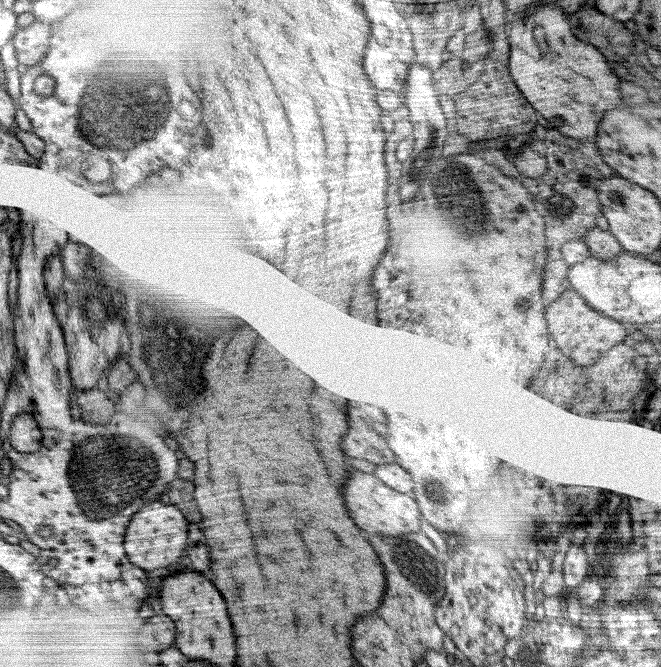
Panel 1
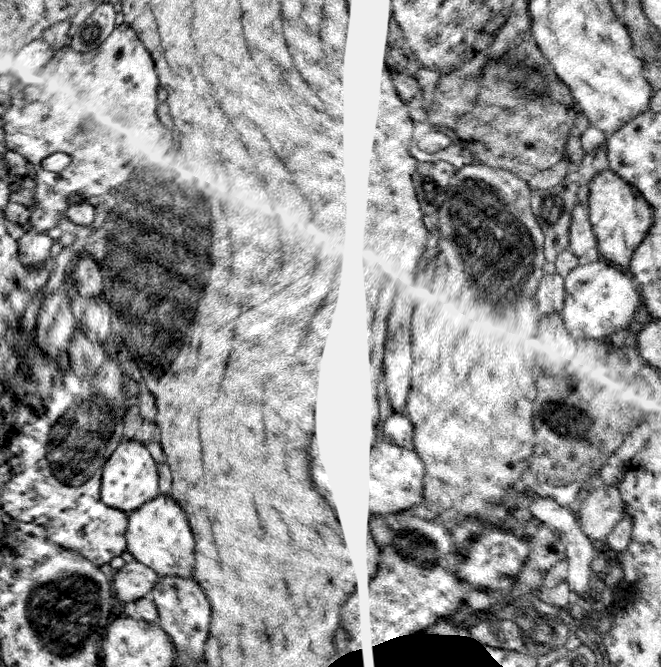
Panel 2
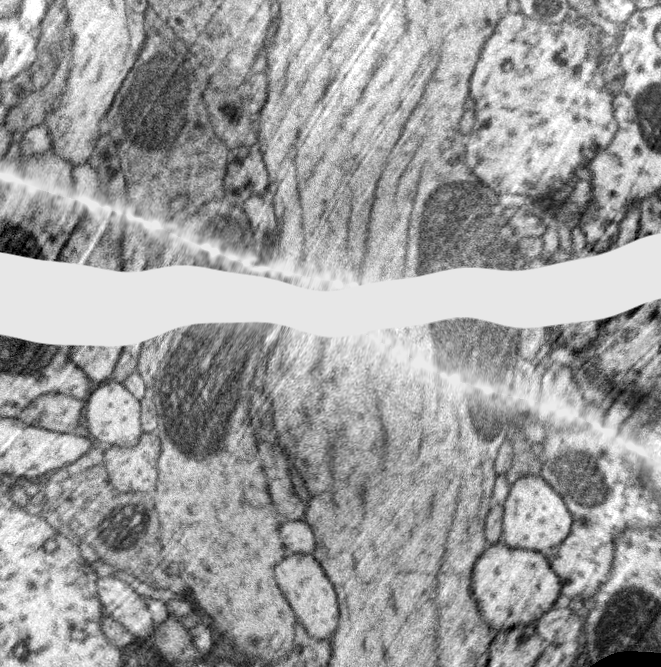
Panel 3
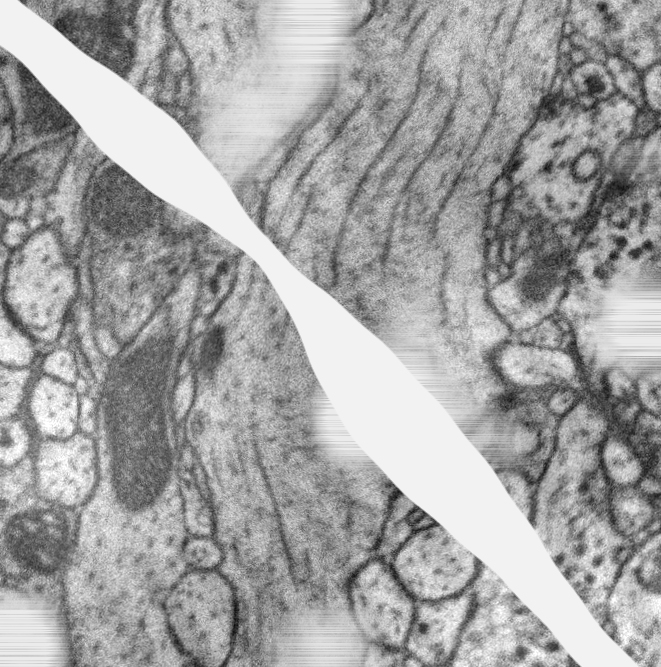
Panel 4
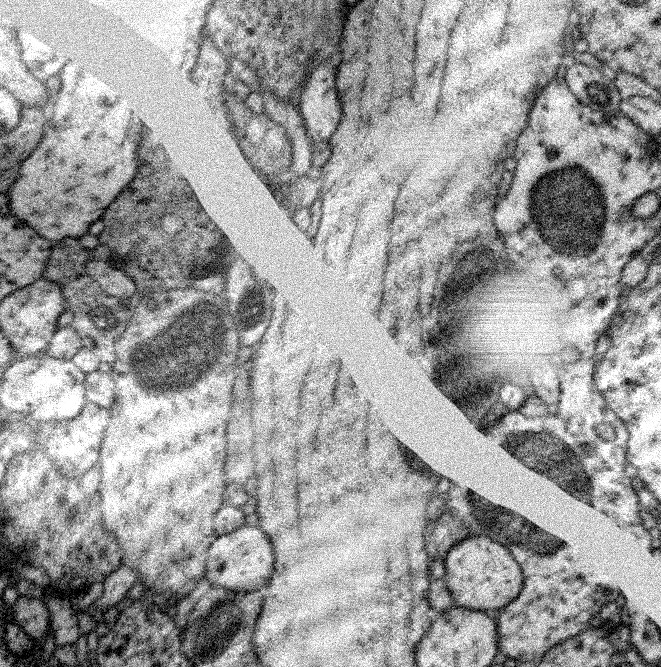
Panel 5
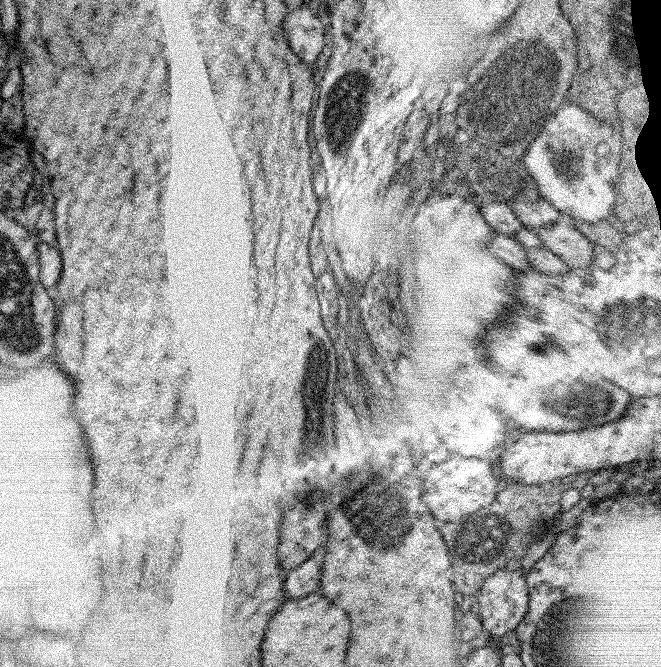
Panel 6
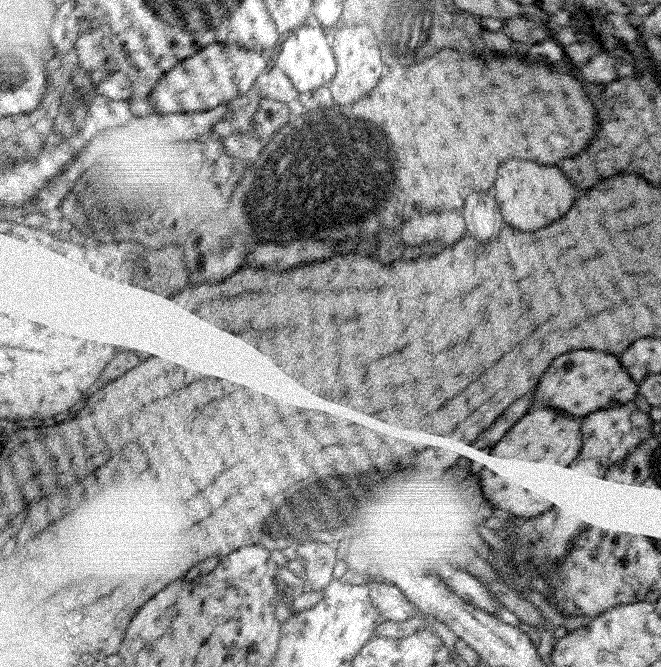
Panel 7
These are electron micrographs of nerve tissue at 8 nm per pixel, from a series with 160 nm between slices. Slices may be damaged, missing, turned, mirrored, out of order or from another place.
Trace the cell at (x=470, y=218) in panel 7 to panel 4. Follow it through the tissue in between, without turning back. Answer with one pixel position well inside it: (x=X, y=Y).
(x=203, y=553)

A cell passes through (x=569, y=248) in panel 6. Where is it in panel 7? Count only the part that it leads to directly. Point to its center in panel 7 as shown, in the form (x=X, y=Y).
(x=95, y=53)

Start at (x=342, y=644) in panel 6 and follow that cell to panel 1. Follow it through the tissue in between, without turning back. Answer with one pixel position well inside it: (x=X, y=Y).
(x=383, y=512)

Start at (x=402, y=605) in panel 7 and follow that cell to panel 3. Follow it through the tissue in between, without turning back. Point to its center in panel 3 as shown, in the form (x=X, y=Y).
(x=580, y=333)

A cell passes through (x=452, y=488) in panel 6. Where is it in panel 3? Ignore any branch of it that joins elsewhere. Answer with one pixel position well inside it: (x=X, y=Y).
(x=137, y=470)

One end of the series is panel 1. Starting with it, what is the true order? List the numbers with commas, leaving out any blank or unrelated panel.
1, 5, 2, 3, 7, 4, 6

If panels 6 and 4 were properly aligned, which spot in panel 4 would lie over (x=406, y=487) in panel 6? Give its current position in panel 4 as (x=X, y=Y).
(x=116, y=473)

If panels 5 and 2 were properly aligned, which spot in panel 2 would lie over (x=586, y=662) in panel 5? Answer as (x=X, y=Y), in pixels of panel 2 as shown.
(x=38, y=574)

